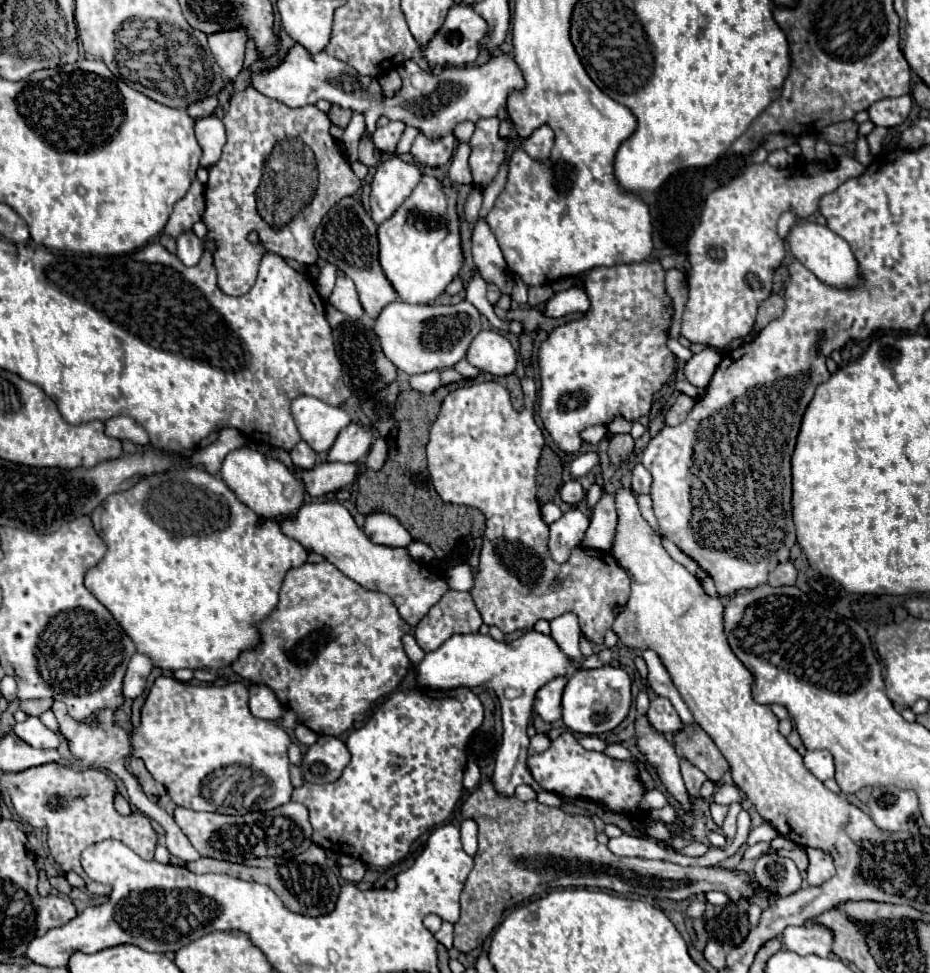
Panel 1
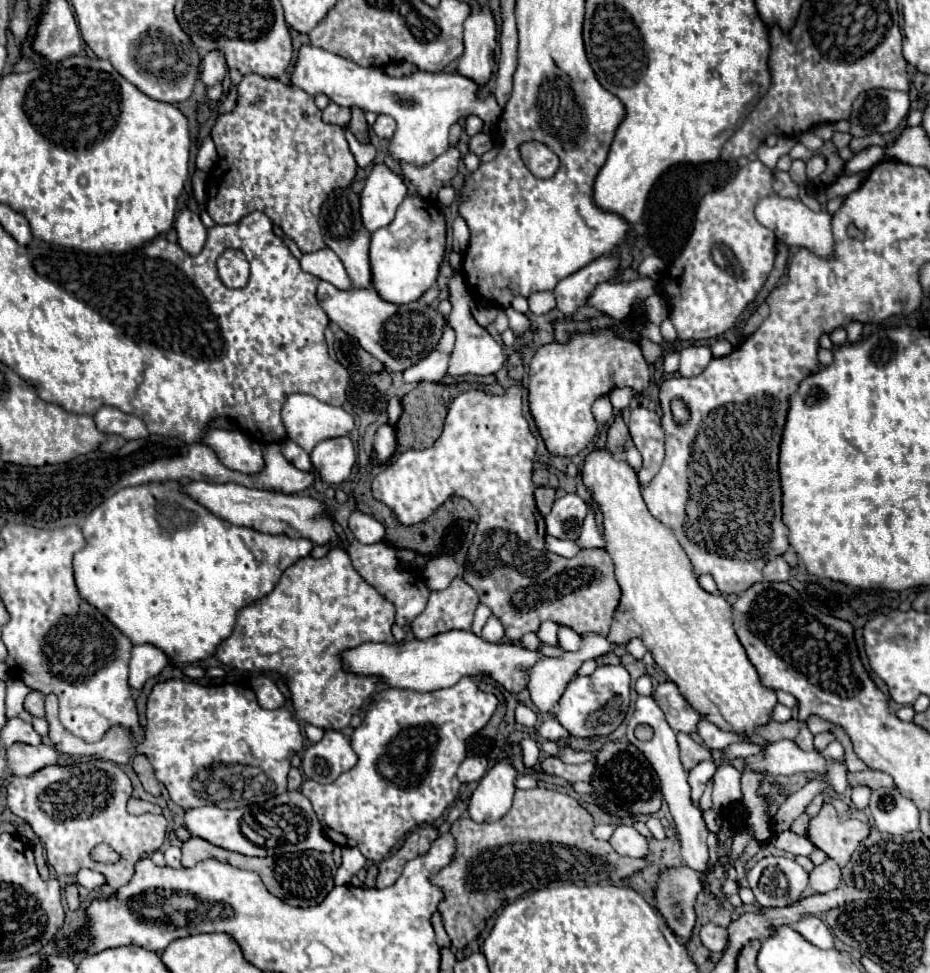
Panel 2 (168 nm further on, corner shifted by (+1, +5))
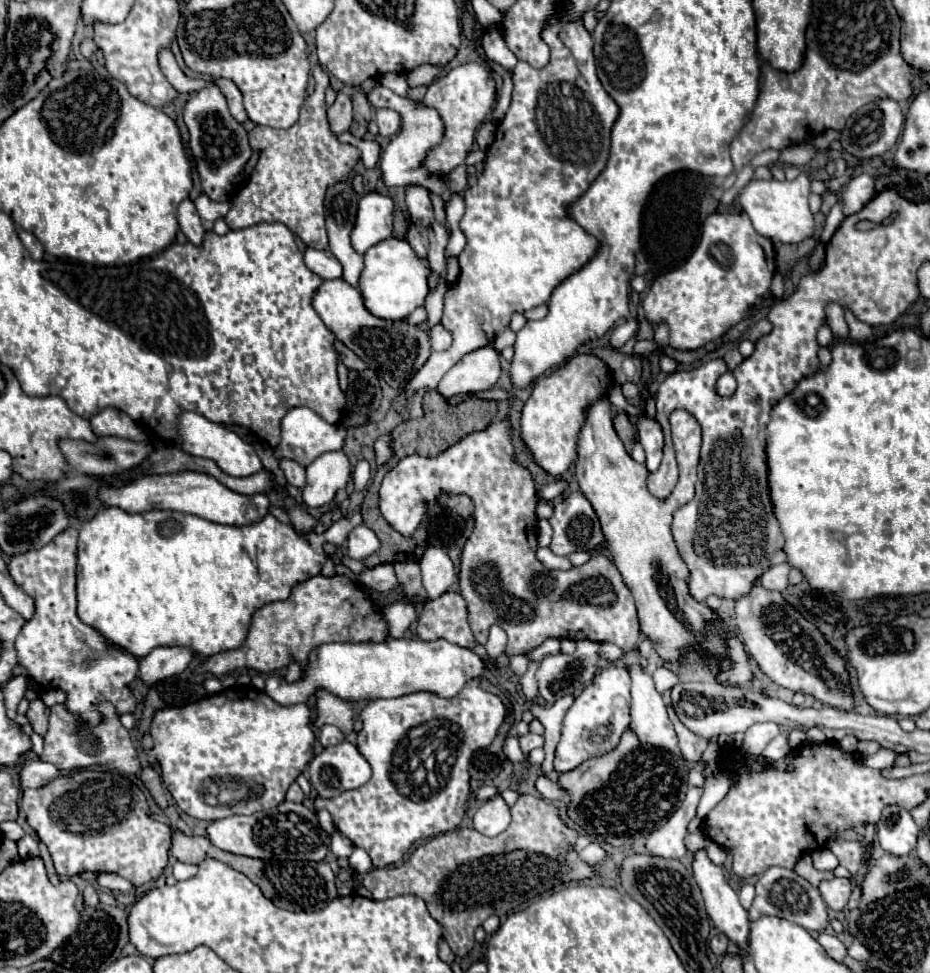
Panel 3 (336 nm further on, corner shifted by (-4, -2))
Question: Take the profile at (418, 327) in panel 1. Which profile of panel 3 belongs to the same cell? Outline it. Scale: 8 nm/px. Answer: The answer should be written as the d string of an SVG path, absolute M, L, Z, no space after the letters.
M342 279L324 281L314 299L314 311L326 323L326 327L348 347L352 349L368 367L376 369L376 373L396 391L404 389L406 383L414 377L414 373L428 361L432 353L430 331L420 325L410 325L406 319L390 321L374 317L366 307L362 293L350 287Z

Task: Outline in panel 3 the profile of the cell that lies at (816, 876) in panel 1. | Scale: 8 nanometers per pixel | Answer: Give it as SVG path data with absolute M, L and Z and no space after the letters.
M834 877L830 881L822 881L818 889L820 889L820 895L828 907L832 907L834 911L842 911L850 899L852 883L850 883L850 879Z

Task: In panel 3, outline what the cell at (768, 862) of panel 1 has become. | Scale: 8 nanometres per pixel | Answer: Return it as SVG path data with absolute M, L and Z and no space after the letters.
M770 867L758 881L756 881L756 897L752 907L748 909L748 919L756 921L760 917L780 917L790 923L796 923L808 931L824 931L828 925L826 903L822 901L816 887L812 887L804 877L796 875L790 869Z

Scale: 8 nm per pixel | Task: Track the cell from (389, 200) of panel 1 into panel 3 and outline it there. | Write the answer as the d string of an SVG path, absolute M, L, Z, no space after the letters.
M382 193L364 195L358 205L358 217L352 231L352 247L358 253L366 253L366 249L392 235L392 223L394 199Z

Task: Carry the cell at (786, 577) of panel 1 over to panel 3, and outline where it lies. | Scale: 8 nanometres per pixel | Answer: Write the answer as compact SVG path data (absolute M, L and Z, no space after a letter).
M788 563L774 565L760 577L760 585L770 591L784 591L788 587L788 571L790 571Z

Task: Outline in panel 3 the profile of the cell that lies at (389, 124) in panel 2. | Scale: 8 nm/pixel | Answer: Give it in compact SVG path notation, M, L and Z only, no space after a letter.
M378 109L376 111L376 123L380 127L382 137L392 137L400 127L400 115L392 109Z

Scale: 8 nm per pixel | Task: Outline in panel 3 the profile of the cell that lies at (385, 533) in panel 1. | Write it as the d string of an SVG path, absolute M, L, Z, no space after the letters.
M360 523L358 527L354 527L350 531L350 535L348 535L348 555L352 559L360 559L362 561L368 555L372 555L378 547L380 547L380 539L364 523Z

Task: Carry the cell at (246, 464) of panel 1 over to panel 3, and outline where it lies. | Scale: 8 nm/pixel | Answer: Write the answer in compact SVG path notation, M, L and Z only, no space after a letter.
M186 413L182 415L180 423L178 423L178 433L182 439L182 449L190 451L190 455L198 455L198 457L206 457L218 463L218 467L222 471L226 471L228 475L234 477L248 477L252 473L258 473L262 469L262 463L254 451L254 447L246 441L242 441L234 431L208 421L206 417L198 415L198 413Z

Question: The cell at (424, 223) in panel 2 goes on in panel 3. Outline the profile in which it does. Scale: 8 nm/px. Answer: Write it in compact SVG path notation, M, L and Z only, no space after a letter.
M390 237L364 253L364 271L360 279L360 293L366 309L380 319L406 319L416 307L424 305L430 291L428 287L430 267L416 255L404 237Z

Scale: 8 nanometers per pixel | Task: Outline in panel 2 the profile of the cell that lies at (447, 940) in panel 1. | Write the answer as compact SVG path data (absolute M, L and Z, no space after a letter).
M435 914L435 916L433 916L433 928L435 928L435 934L437 934L437 944L439 944L441 948L449 948L449 946L451 946L451 940L449 940L447 932L443 930L441 916L439 916L439 914Z

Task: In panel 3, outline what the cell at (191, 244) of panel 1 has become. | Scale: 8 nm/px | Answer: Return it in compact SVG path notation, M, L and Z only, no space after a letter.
M184 199L184 201L180 203L176 217L178 217L180 229L182 229L182 233L188 237L188 241L194 243L194 245L202 245L206 231L204 231L204 227L202 227L200 215L198 215L198 211L196 211L196 207L194 207L194 203L192 203L190 199Z

